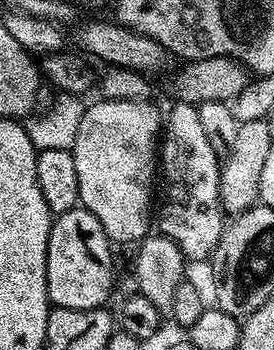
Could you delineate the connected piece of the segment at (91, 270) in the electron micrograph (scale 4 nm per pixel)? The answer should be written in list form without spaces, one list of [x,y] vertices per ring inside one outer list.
[[[84,208],[56,215],[47,244],[47,292],[53,306],[97,310],[113,290],[113,254],[103,224]]]

